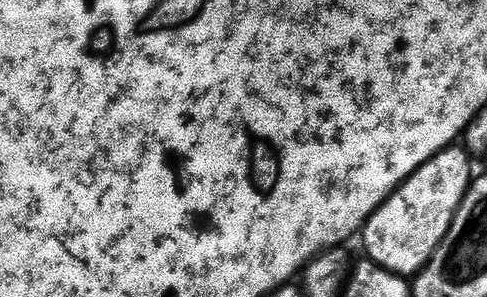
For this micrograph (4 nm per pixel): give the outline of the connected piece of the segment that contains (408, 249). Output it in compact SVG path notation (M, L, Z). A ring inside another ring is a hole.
M451 147L420 166L366 220L360 233L360 238L366 244L365 256L390 273L397 273L407 279L421 273L440 247L444 235L448 235L456 211L470 190L470 161L471 154L465 148Z

